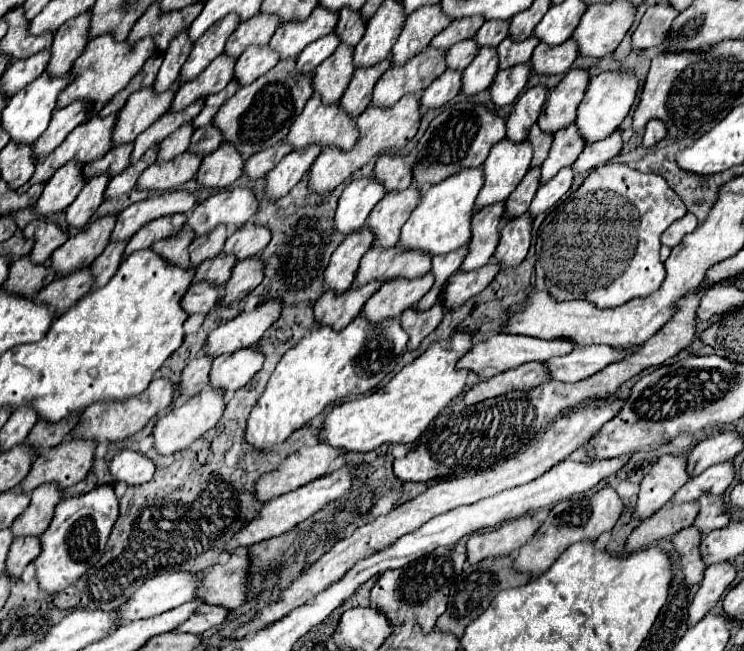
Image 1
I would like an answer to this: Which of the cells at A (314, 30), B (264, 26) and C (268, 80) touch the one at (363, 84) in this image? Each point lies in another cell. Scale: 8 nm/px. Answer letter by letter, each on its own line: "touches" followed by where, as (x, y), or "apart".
A: apart
B: apart
C: apart

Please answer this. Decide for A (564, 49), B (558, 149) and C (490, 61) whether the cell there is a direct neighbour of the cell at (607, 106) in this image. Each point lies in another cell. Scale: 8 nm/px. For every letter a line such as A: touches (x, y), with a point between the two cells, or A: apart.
A: apart
B: touches (579, 132)
C: apart

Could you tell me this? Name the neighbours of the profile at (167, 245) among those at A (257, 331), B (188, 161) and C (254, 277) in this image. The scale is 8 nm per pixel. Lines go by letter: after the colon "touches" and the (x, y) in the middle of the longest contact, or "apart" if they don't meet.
A: apart
B: apart
C: apart

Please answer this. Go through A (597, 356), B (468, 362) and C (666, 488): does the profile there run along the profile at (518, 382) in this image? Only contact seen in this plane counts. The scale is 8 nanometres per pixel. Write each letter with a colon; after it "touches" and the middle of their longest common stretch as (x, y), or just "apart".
A: touches (545, 371)
B: touches (512, 368)
C: apart

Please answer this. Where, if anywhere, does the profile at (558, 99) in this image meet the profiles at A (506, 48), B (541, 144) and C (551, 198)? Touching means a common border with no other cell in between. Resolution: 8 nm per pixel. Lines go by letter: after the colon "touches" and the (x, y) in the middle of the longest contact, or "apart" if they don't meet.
A: apart
B: touches (544, 130)
C: apart

